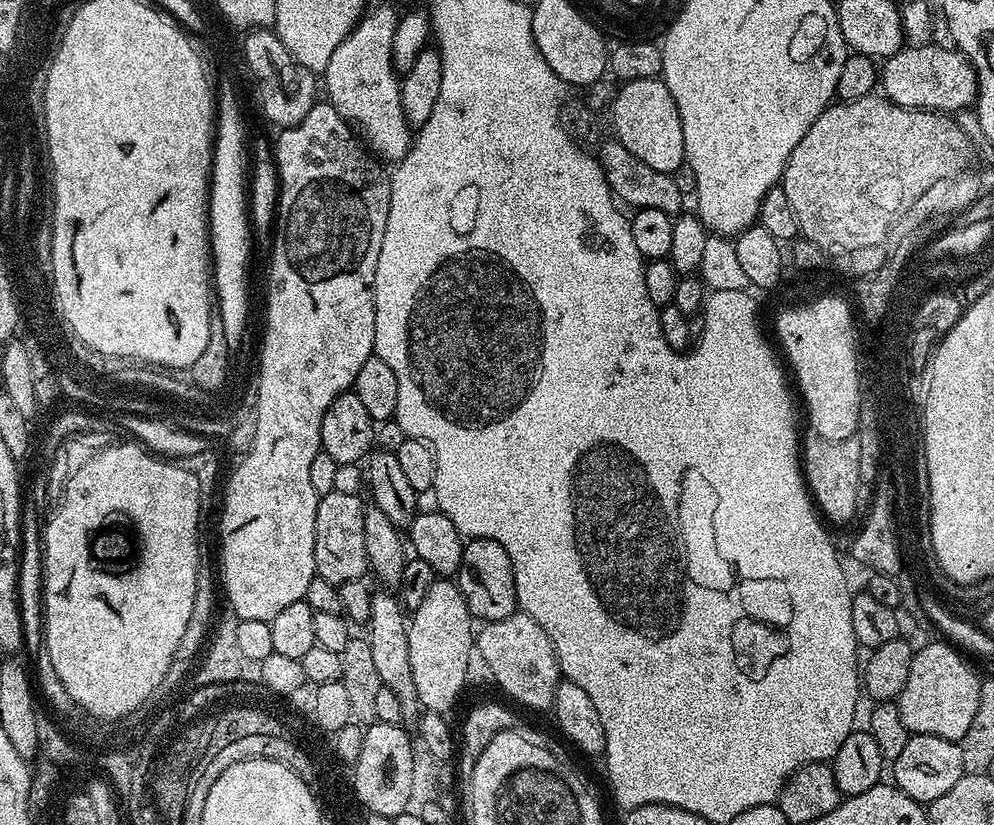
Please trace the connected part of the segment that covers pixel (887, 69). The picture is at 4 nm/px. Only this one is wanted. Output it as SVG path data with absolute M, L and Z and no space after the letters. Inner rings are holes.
M939 42L923 44L920 48L905 46L883 61L878 72L878 84L889 102L903 108L933 108L934 110L954 110L961 112L963 108L971 109L976 102L976 72L972 64L955 47L943 48Z

